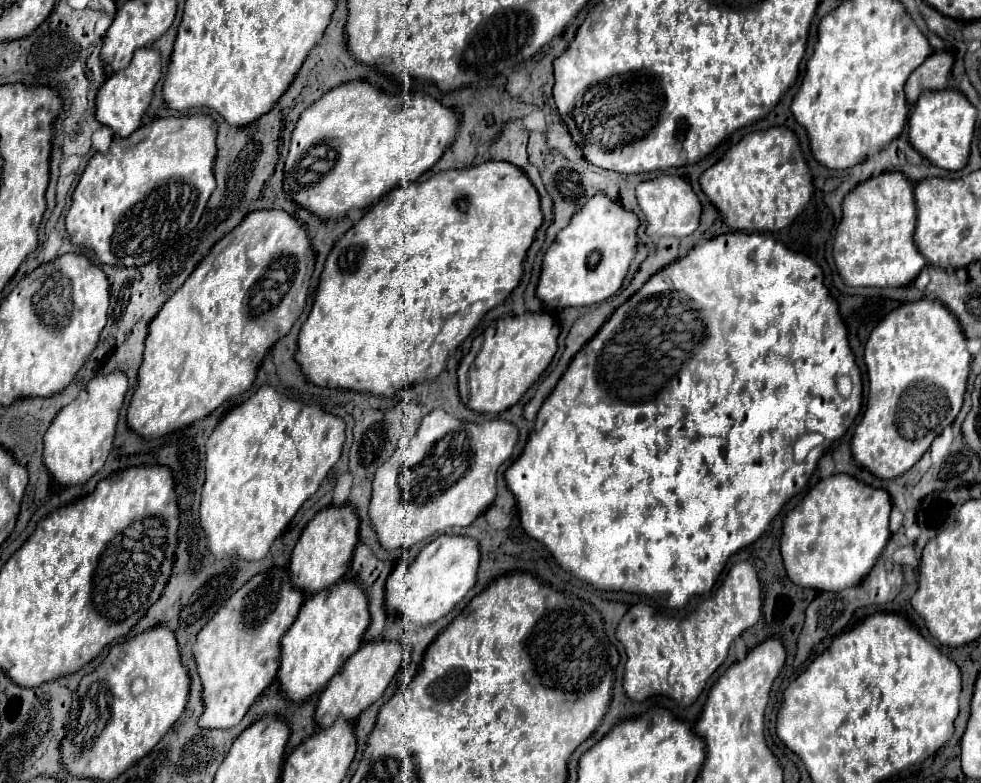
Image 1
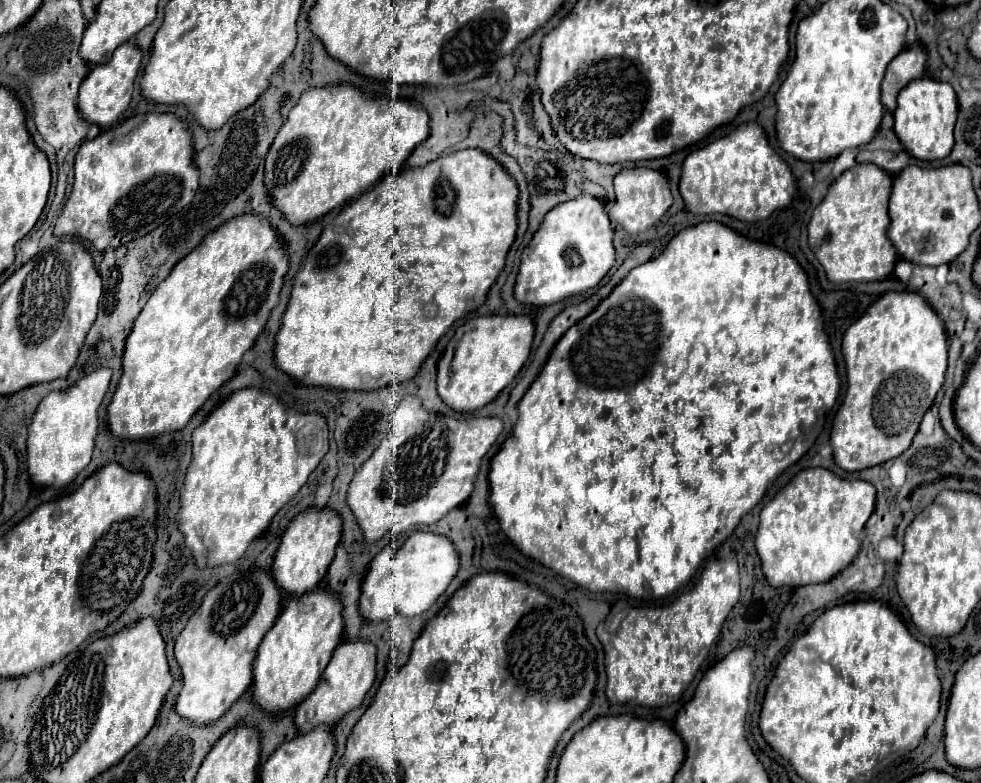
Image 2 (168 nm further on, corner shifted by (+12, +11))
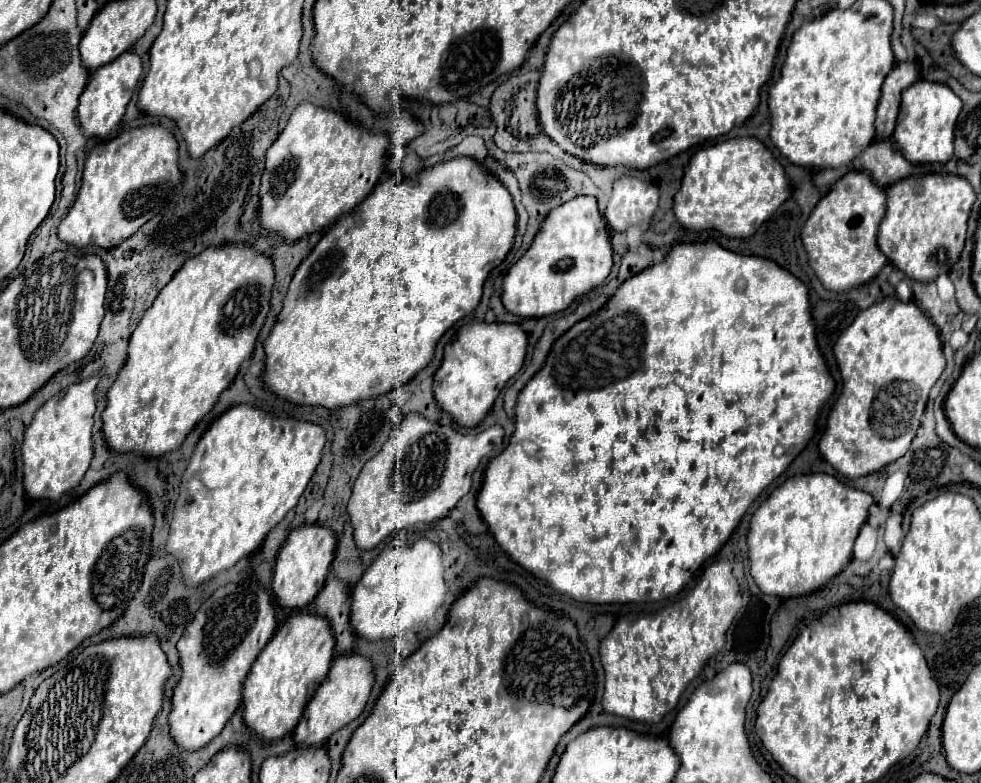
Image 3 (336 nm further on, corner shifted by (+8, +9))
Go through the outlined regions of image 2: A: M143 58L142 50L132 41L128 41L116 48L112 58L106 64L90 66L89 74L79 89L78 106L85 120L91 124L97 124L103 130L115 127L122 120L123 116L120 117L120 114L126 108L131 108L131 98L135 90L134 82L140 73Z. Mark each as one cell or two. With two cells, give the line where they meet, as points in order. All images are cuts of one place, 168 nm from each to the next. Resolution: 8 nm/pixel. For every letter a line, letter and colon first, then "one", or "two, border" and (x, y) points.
A: one

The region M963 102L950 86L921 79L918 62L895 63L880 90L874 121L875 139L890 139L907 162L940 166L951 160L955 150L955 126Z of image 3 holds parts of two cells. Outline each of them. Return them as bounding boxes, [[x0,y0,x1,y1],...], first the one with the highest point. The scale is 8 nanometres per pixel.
[[874,62,920,140],[891,78,963,166]]

